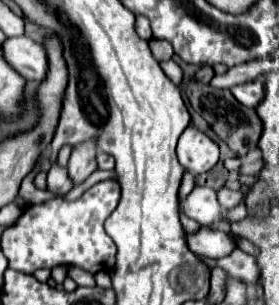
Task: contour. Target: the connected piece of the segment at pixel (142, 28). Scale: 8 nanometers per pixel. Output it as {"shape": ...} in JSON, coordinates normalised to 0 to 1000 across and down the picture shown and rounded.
{"shape":[[[487,52],[487,111],[495,111],[509,131],[538,131],[538,125],[545,125],[538,72],[530,72],[516,52]]]}

